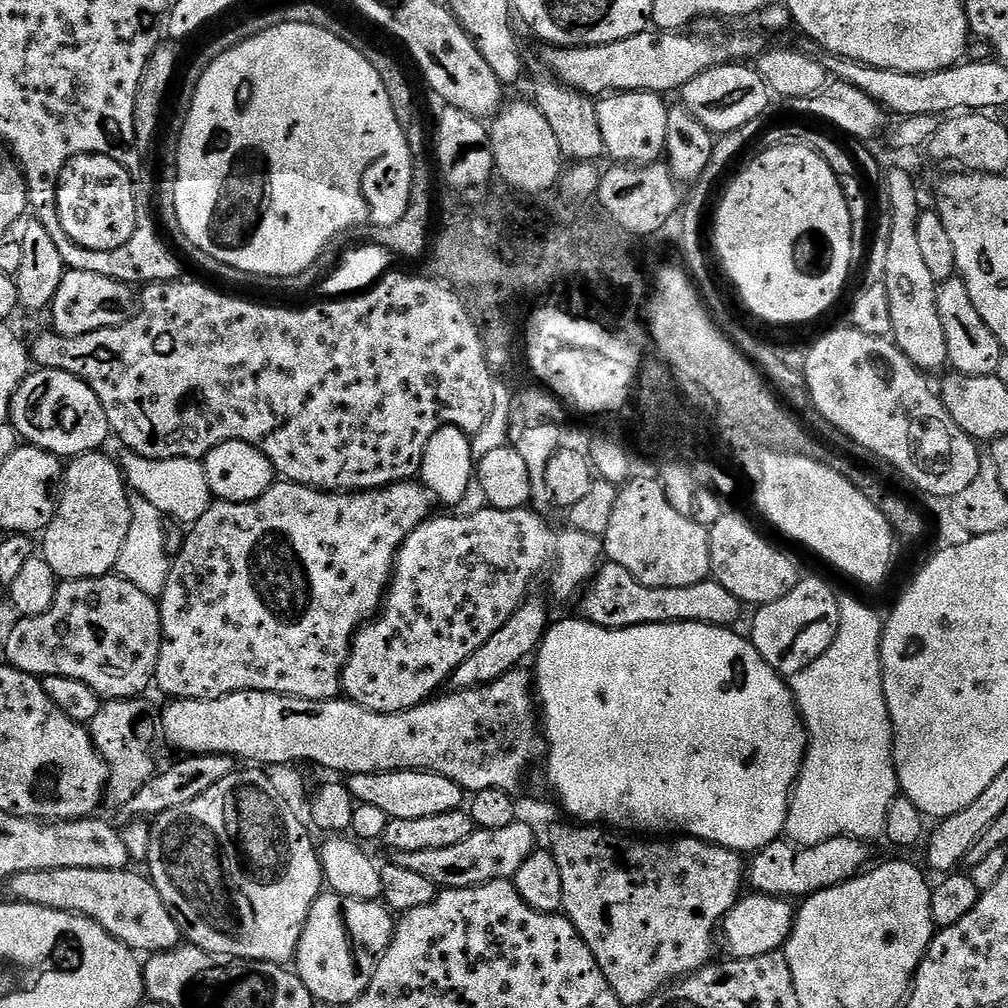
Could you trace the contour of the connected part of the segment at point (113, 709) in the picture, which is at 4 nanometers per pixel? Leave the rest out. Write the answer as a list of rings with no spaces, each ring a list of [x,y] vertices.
[[[133,698],[131,700],[105,700],[100,705],[98,714],[94,714],[92,723],[87,725],[89,734],[92,736],[94,746],[100,752],[108,766],[108,786],[106,789],[106,804],[112,810],[118,810],[150,778],[158,771],[156,756],[152,753],[152,747],[158,740],[158,716],[148,709],[147,699]]]

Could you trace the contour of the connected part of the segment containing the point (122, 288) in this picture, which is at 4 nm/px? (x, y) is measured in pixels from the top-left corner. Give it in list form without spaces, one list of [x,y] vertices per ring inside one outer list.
[[[85,270],[65,271],[58,294],[54,294],[50,305],[52,324],[56,327],[53,329],[58,336],[81,336],[94,330],[122,326],[137,311],[138,296],[133,285]]]

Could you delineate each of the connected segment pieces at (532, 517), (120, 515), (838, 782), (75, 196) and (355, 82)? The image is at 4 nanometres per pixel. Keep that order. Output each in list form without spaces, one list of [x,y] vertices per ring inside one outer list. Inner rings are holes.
[[[531,507],[519,508],[518,510],[498,510],[497,508],[483,508],[478,510],[478,514],[461,516],[433,515],[427,520],[423,520],[412,533],[406,538],[406,542],[400,547],[400,552],[396,555],[396,566],[392,570],[392,583],[388,585],[386,599],[382,605],[382,611],[371,622],[364,625],[356,633],[356,639],[352,641],[352,652],[348,655],[348,661],[344,667],[344,679],[342,681],[342,692],[349,700],[353,700],[358,706],[366,710],[374,710],[382,714],[394,714],[395,712],[405,712],[414,706],[424,703],[433,694],[439,693],[443,684],[447,685],[451,681],[454,670],[478,650],[478,646],[486,646],[490,642],[491,636],[502,630],[506,626],[506,618],[518,610],[518,606],[523,600],[528,599],[533,591],[532,583],[536,580],[536,575],[555,558],[556,552],[560,552],[560,557],[556,560],[556,569],[552,572],[552,592],[560,600],[568,600],[572,595],[583,593],[586,585],[600,571],[602,557],[604,556],[604,546],[601,537],[582,534],[582,530],[568,526],[565,532],[555,532],[550,525],[544,521],[545,517]]]
[[[104,450],[87,452],[67,465],[56,513],[43,533],[42,555],[50,570],[54,570],[61,581],[93,580],[109,575],[115,569],[118,554],[122,554],[122,546],[126,546],[126,534],[130,534],[130,489],[119,463],[113,458],[111,460],[106,453]]]
[[[841,595],[838,634],[834,638],[830,650],[826,650],[826,654],[822,654],[822,658],[810,662],[810,666],[806,666],[806,670],[802,670],[797,676],[791,677],[790,687],[792,696],[796,700],[796,709],[800,711],[800,717],[804,720],[804,729],[808,731],[808,753],[804,756],[804,765],[799,778],[796,779],[796,786],[792,789],[792,799],[788,802],[788,817],[784,827],[787,839],[797,846],[809,848],[818,842],[826,842],[830,838],[838,838],[839,836],[852,836],[855,840],[873,842],[872,840],[876,839],[879,841],[884,835],[886,814],[900,792],[896,764],[892,761],[892,719],[888,713],[886,694],[882,686],[880,643],[884,637],[884,625],[885,621],[882,616],[879,616],[870,605],[863,604],[862,601],[855,600],[852,596]]]
[[[82,151],[64,172],[64,178],[58,178],[60,194],[54,211],[57,212],[59,225],[62,226],[65,239],[72,238],[80,246],[90,250],[116,250],[134,234],[137,229],[138,202],[135,202],[130,176],[126,168],[106,155]]]
[[[287,24],[267,28],[265,32],[259,32],[226,50],[226,54],[205,70],[191,91],[184,125],[178,134],[177,140],[180,141],[174,145],[174,206],[186,238],[190,238],[198,250],[206,250],[210,258],[218,258],[218,262],[226,262],[226,266],[234,266],[234,270],[259,277],[293,276],[299,269],[310,267],[312,260],[318,258],[330,240],[344,228],[360,224],[364,217],[364,184],[394,184],[404,188],[404,157],[408,154],[408,143],[406,134],[400,130],[398,118],[392,115],[390,94],[384,92],[382,78],[376,76],[367,60],[360,53],[353,52],[342,38],[330,36],[326,30]]]

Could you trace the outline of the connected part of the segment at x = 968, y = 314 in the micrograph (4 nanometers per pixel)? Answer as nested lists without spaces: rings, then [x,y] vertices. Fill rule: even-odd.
[[[959,278],[939,281],[936,293],[938,294],[938,315],[942,317],[942,330],[946,338],[948,364],[962,376],[995,376],[1000,371],[1002,349],[998,338],[982,322],[982,314],[974,307],[970,298],[970,290],[966,290],[966,282]]]

